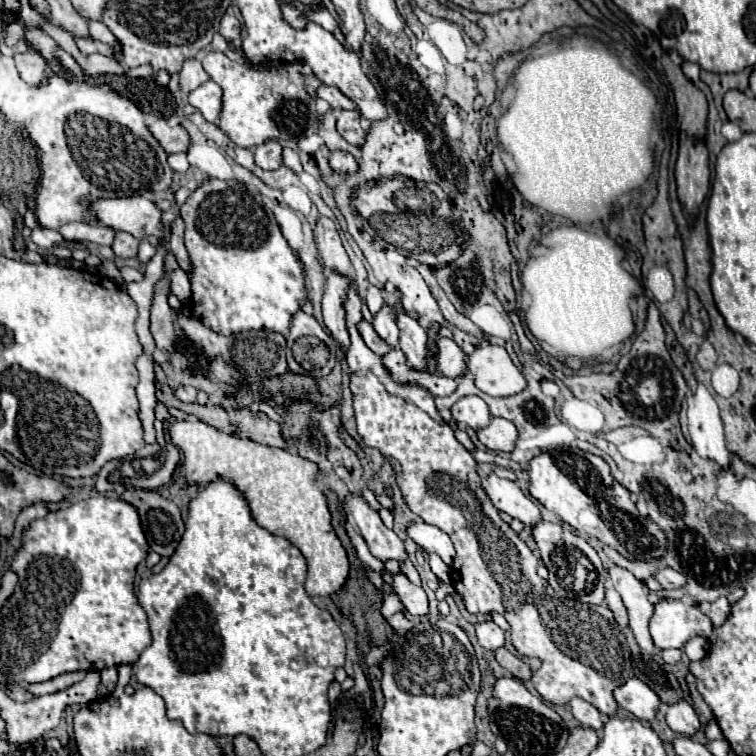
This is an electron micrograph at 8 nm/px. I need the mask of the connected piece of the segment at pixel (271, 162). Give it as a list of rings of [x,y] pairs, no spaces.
[[[268,140],[256,146],[254,160],[262,170],[276,170],[282,164],[282,146],[276,140]]]

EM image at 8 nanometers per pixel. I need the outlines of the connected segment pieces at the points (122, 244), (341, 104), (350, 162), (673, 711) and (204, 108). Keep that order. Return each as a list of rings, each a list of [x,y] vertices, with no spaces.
[[[116,232],[114,242],[112,242],[112,250],[116,256],[120,258],[136,258],[138,254],[138,240],[132,234],[126,232]]]
[[[318,86],[316,90],[316,96],[326,100],[334,110],[336,108],[344,108],[344,110],[356,110],[356,104],[352,100],[348,100],[338,88],[334,86]]]
[[[336,150],[336,152],[330,154],[330,168],[336,170],[336,172],[346,174],[346,172],[356,172],[358,170],[358,164],[356,164],[356,160],[354,160],[352,154]]]
[[[684,700],[668,706],[666,722],[676,734],[682,734],[682,736],[694,736],[700,730],[700,720],[694,708]]]
[[[208,80],[196,90],[188,94],[188,102],[208,120],[208,122],[218,122],[218,114],[222,108],[222,90],[216,82]]]

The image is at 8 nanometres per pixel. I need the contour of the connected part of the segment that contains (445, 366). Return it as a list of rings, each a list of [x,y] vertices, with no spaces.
[[[438,338],[436,346],[438,346],[438,354],[436,354],[438,376],[446,376],[446,378],[462,376],[466,368],[466,360],[462,350],[456,346],[456,342],[450,338]]]

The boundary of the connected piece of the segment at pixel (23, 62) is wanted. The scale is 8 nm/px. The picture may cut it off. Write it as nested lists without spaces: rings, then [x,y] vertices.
[[[30,50],[24,54],[14,54],[14,62],[18,66],[20,78],[30,84],[30,86],[38,86],[38,82],[46,80],[46,72],[48,72],[48,64],[42,58],[42,54],[38,50]]]

